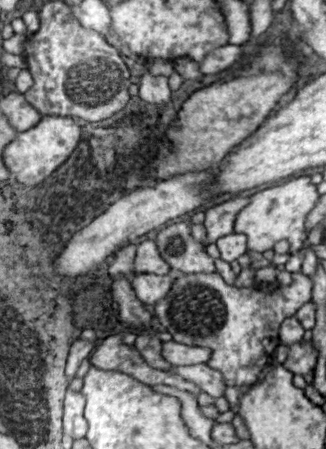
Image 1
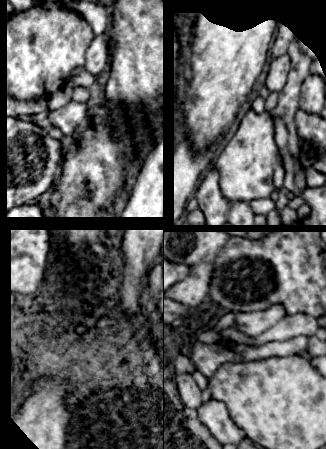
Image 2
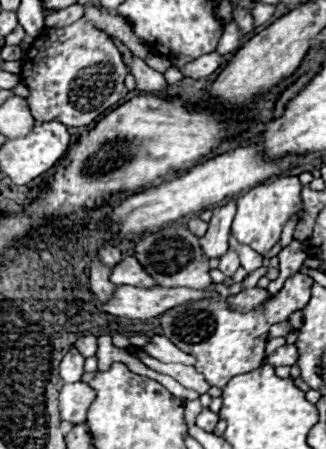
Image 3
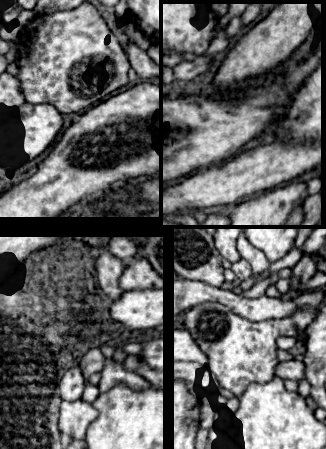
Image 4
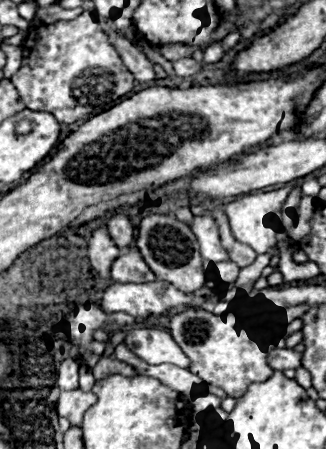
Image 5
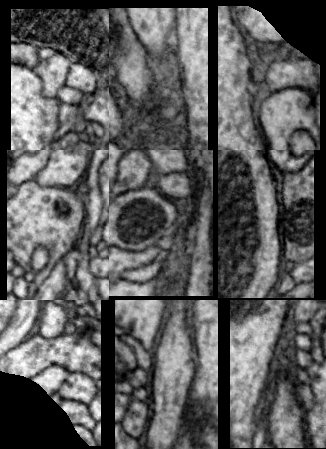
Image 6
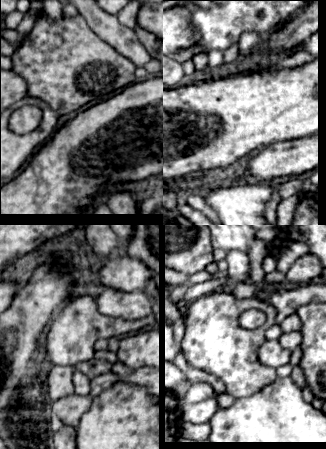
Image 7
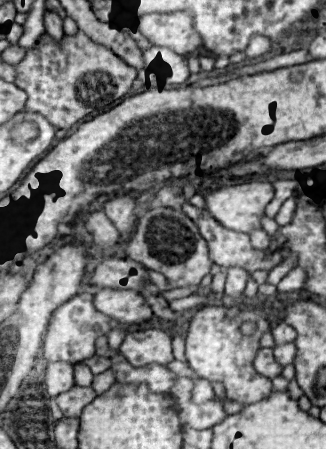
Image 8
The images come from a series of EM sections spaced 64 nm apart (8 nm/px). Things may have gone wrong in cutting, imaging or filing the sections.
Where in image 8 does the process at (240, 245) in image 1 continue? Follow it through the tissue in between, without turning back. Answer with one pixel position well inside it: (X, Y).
(237, 279)

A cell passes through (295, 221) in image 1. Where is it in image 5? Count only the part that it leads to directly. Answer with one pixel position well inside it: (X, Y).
(257, 221)

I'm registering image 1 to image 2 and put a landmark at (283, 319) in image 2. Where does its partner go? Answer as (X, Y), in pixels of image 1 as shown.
(196, 364)

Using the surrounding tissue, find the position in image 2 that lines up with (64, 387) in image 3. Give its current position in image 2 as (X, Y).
(199, 415)

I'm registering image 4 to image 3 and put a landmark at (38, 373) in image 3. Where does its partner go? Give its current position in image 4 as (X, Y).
(42, 387)

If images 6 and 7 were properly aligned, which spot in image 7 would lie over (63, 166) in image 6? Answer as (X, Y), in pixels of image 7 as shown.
(153, 349)

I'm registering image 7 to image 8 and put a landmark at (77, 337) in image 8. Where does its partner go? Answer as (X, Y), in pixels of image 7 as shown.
(75, 341)

